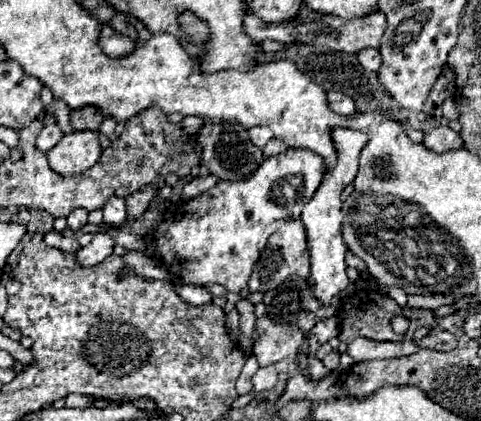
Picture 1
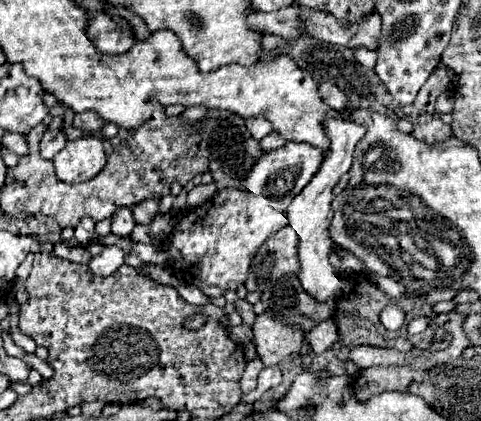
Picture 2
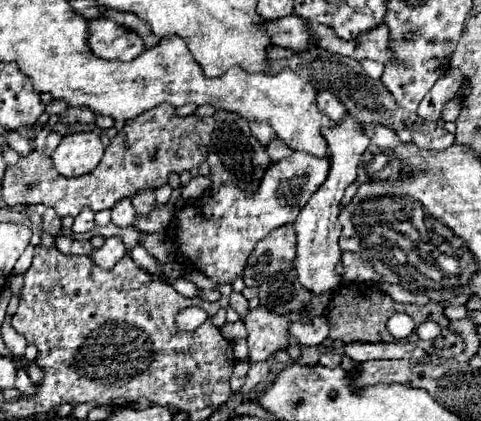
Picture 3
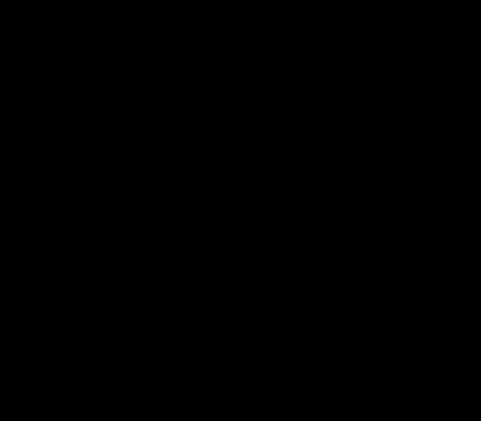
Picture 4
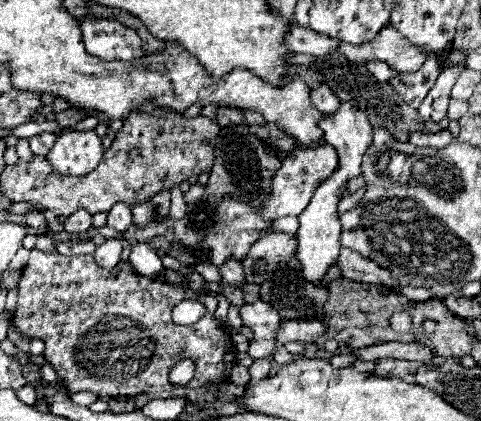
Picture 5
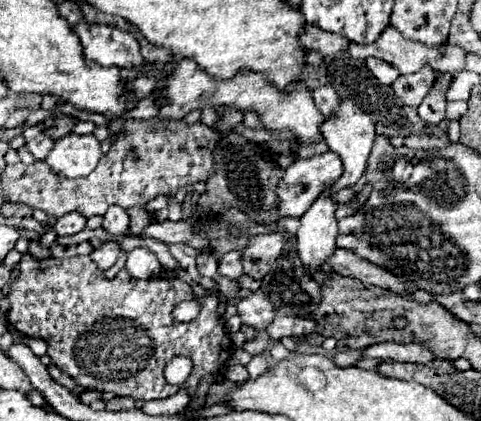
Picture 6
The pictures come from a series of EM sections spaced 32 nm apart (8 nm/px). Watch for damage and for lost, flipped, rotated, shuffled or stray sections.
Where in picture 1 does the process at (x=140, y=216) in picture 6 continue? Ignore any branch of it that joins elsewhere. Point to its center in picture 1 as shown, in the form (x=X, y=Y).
(x=138, y=205)

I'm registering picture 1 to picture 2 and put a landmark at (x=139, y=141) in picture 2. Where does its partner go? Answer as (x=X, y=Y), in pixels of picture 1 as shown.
(x=135, y=137)

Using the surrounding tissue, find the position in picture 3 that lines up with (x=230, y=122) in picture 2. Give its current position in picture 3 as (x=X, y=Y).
(x=234, y=127)

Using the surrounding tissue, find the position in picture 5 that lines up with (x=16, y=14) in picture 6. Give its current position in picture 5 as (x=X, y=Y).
(x=18, y=7)

